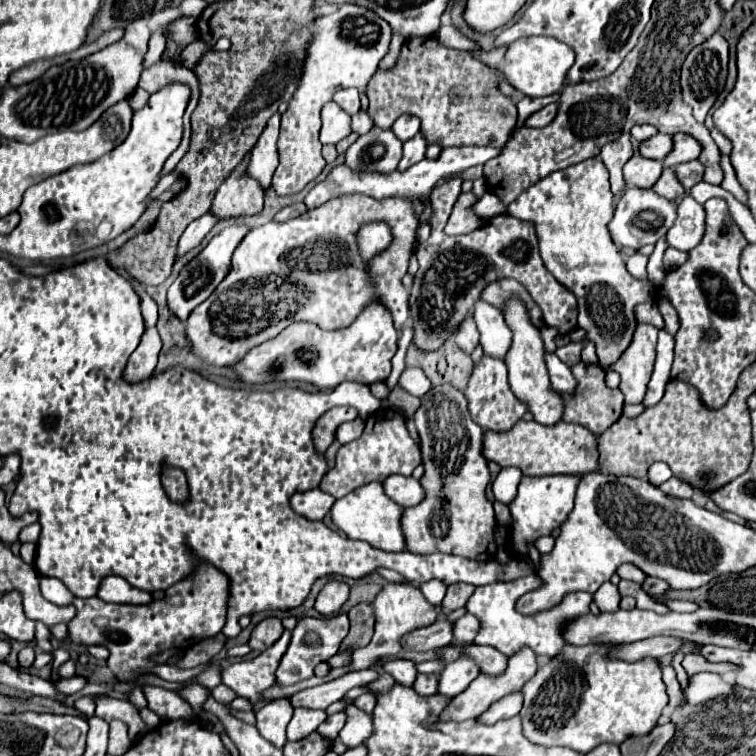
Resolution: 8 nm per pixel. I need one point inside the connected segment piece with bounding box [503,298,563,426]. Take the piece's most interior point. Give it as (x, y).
(528, 377)

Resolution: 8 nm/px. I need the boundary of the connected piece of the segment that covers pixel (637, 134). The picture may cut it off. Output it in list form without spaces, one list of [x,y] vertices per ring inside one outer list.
[[[645,124],[645,126],[633,126],[633,130],[631,130],[631,136],[635,140],[639,140],[639,142],[643,142],[643,140],[655,136],[655,134],[657,134],[657,128],[649,126],[649,124]]]

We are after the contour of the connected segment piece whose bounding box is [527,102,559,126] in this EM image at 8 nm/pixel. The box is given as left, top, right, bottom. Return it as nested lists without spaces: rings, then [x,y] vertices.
[[[553,102],[549,106],[545,106],[543,110],[539,110],[537,114],[533,114],[527,122],[527,126],[547,126],[553,122],[553,118],[557,116],[557,108],[559,108],[559,102]]]

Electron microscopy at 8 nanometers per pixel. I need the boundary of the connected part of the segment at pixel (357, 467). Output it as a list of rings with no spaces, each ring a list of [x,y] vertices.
[[[377,412],[367,418],[365,430],[355,442],[341,446],[335,468],[325,474],[319,488],[335,498],[343,498],[345,494],[357,490],[359,486],[365,486],[369,482],[383,482],[391,474],[411,476],[419,464],[421,464],[419,446],[409,436],[403,420],[389,420],[385,412]]]

